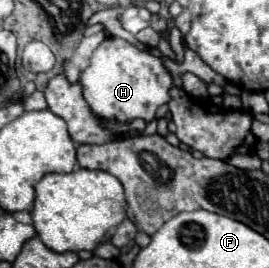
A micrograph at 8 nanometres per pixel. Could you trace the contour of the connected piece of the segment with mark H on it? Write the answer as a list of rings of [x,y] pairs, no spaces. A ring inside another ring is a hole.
[[[108,38],[94,50],[90,66],[80,74],[80,82],[84,86],[86,102],[102,118],[116,118],[118,122],[144,118],[150,122],[156,118],[158,106],[166,104],[170,98],[168,90],[172,86],[172,76],[162,60],[150,52],[138,50],[126,40]]]

